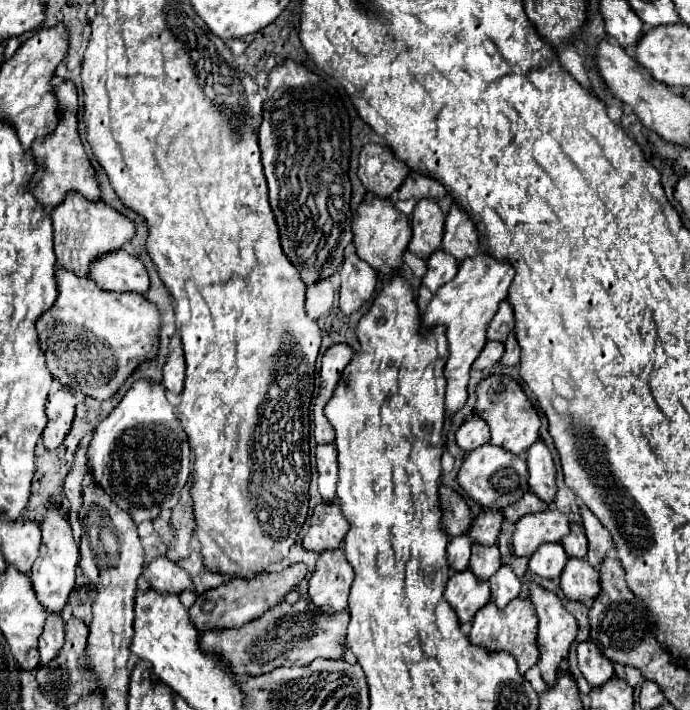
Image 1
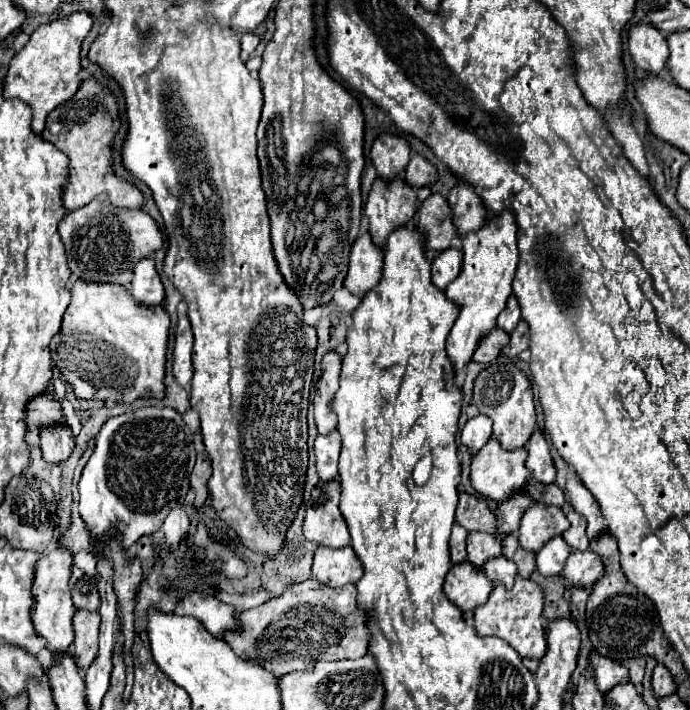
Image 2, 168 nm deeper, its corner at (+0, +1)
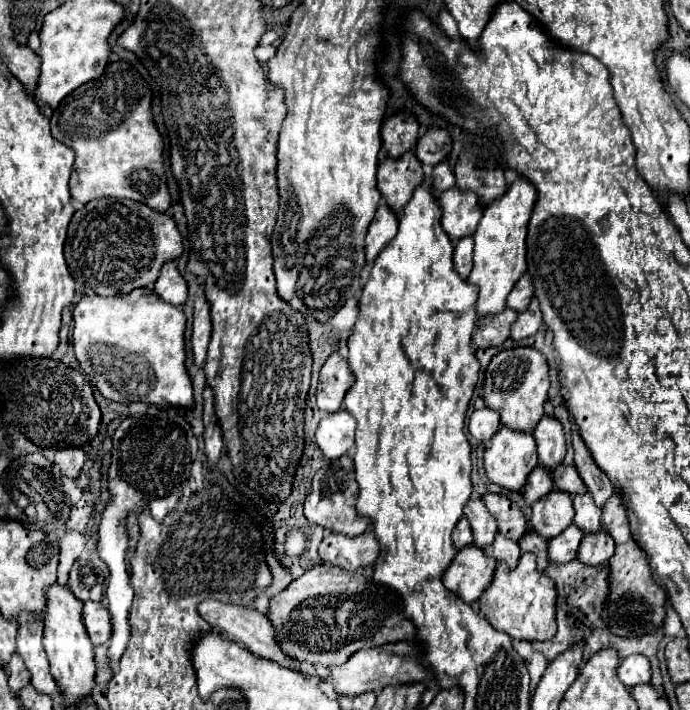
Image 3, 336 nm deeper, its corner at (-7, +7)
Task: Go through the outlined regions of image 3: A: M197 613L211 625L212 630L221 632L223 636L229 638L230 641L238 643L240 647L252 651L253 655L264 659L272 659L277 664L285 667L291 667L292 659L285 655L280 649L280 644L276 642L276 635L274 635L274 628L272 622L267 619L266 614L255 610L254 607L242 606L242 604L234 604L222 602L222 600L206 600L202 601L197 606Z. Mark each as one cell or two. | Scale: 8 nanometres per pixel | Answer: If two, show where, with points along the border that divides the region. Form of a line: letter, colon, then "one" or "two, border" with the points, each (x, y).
A: one

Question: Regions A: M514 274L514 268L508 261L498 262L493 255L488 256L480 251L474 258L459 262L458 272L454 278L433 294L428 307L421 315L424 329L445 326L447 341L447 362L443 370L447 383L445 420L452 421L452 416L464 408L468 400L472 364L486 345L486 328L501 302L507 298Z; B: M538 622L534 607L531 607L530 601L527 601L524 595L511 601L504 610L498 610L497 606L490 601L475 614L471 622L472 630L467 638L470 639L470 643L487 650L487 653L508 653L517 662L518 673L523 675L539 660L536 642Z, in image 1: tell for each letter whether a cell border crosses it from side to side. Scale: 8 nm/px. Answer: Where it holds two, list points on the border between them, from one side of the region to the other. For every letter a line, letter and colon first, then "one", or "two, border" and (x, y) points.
A: one
B: one

